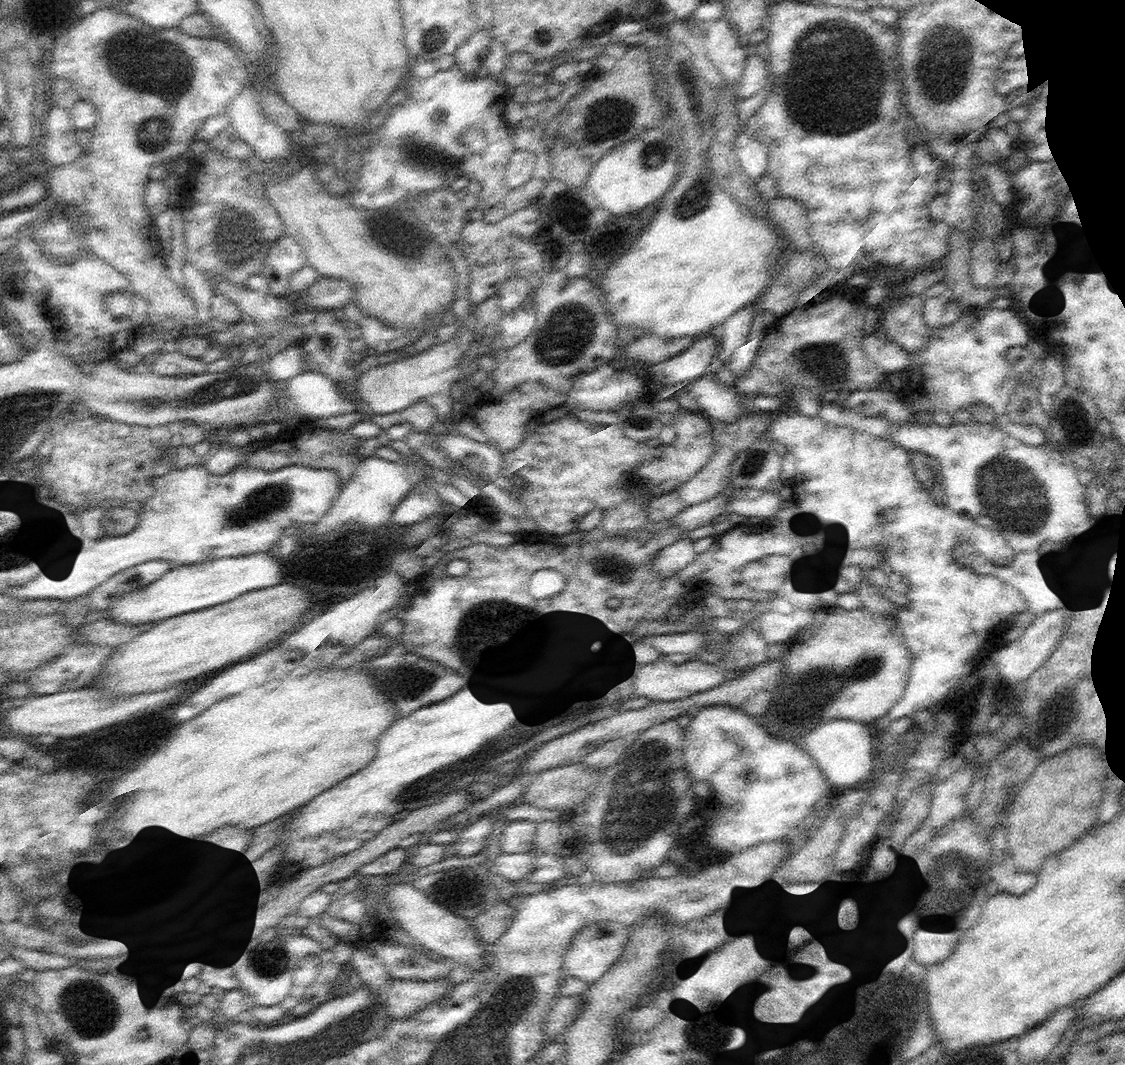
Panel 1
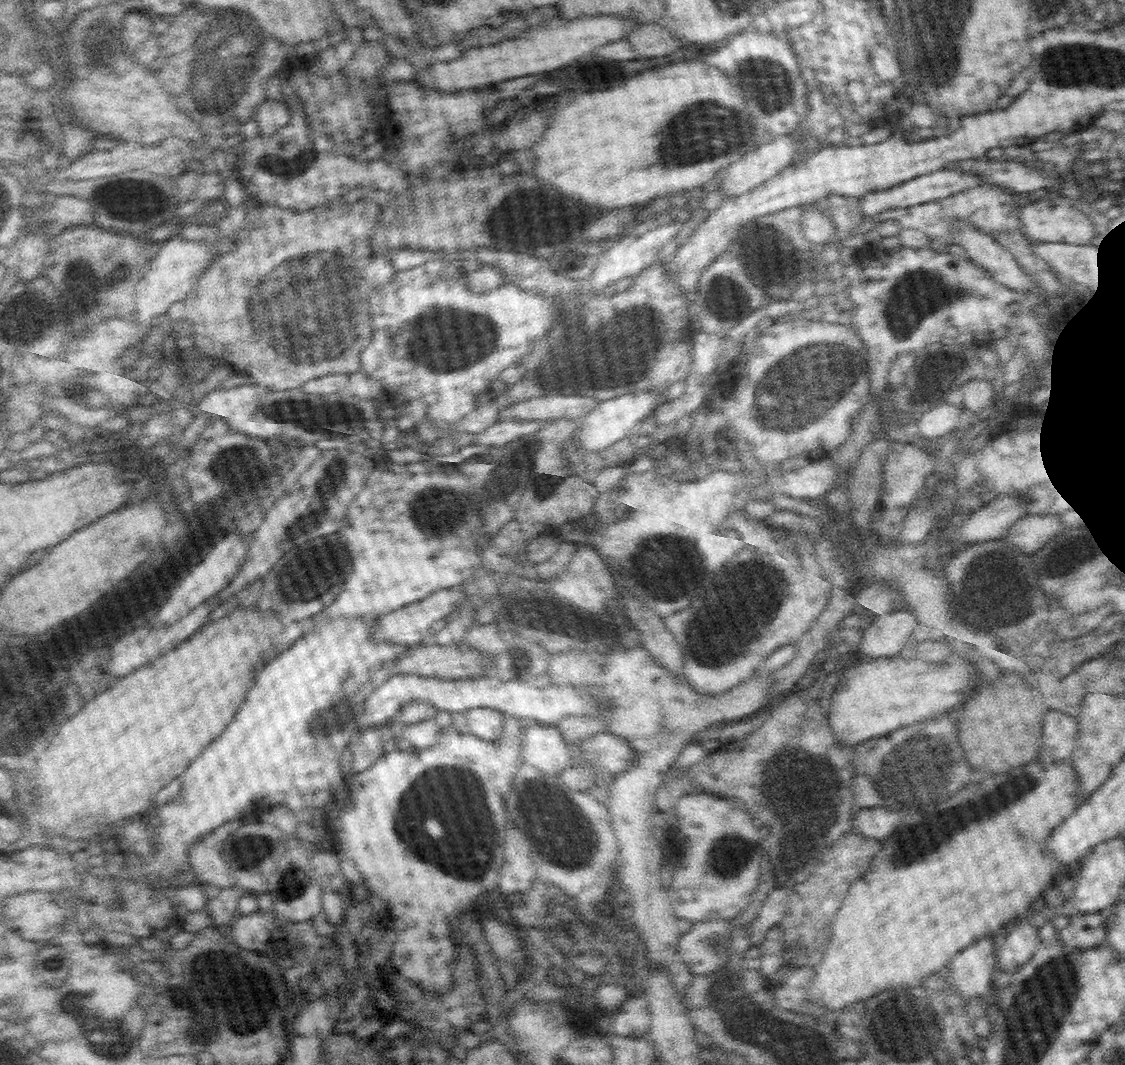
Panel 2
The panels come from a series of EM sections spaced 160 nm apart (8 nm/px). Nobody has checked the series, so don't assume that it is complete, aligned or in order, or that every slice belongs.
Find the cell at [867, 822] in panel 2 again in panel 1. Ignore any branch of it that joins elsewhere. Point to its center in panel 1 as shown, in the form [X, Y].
[932, 944]

